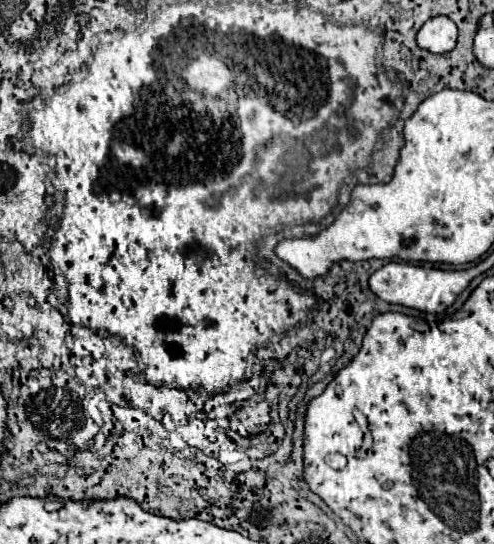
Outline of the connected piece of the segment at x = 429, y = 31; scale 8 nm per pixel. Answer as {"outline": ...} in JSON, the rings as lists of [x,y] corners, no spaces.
{"outline":[[[434,16],[424,22],[424,26],[418,30],[418,46],[434,52],[434,54],[446,54],[456,46],[456,24],[448,16]]]}

